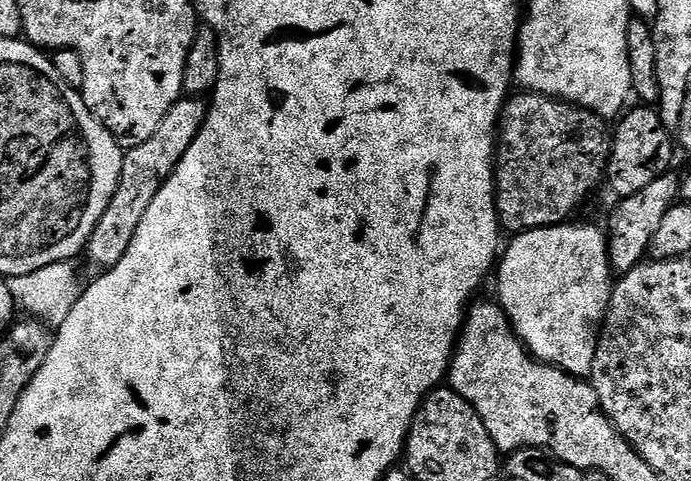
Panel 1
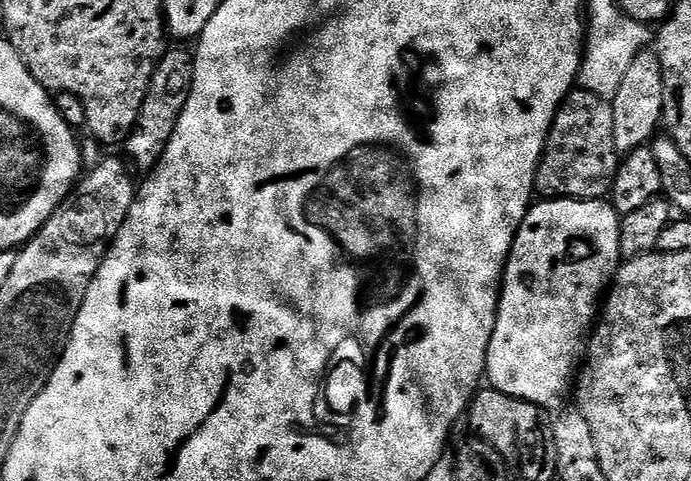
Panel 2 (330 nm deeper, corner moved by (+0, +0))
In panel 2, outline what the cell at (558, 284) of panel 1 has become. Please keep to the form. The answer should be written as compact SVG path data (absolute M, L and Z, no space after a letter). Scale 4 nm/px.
M544 198L529 208L512 243L508 263L504 265L496 325L486 354L486 380L497 392L510 394L545 410L559 409L567 396L569 399L586 359L602 297L622 263L621 219L620 213L604 200Z

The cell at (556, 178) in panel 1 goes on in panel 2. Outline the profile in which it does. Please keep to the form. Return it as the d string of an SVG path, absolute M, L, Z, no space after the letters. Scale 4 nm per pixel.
M573 90L564 99L552 123L544 147L544 157L536 172L536 192L541 197L557 200L604 200L612 191L621 159L621 153L616 151L614 142L614 110L611 103L603 96L595 96L593 92Z

